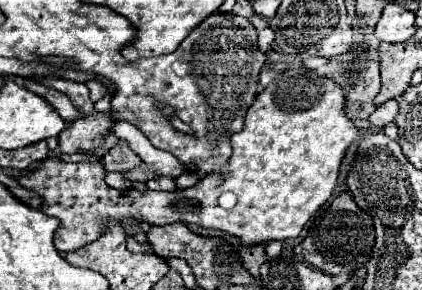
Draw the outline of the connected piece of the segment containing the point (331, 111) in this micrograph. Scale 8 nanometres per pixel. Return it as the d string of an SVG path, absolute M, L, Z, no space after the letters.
M291 68L275 76L269 82L269 86L249 106L241 134L231 136L233 156L229 158L227 166L223 166L219 172L205 174L195 186L187 190L175 190L175 192L147 190L145 194L141 194L139 190L129 190L123 196L119 190L105 184L103 180L105 172L99 162L65 164L57 160L55 154L49 154L49 158L45 158L35 172L27 176L19 176L17 182L23 188L29 188L41 196L43 214L53 216L61 222L53 238L57 252L79 250L103 234L101 232L103 222L107 226L109 222L123 222L125 218L133 218L135 222L145 220L147 224L157 224L157 226L183 222L183 224L197 224L201 228L223 230L239 238L241 246L267 244L271 240L289 240L289 238L297 238L305 222L331 198L337 186L341 160L349 144L359 138L359 130L343 114L343 104L345 104L345 96L341 88L329 78L303 74L301 68Z

